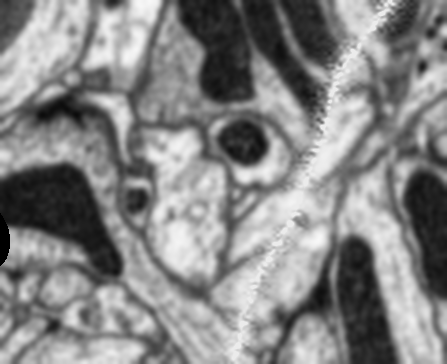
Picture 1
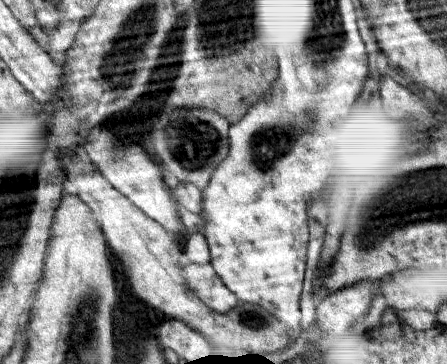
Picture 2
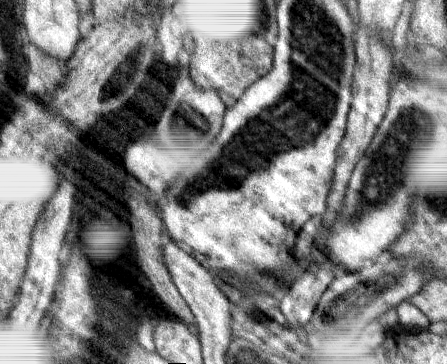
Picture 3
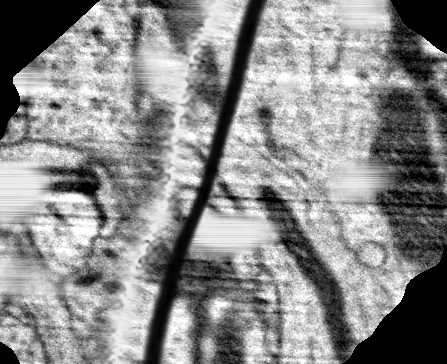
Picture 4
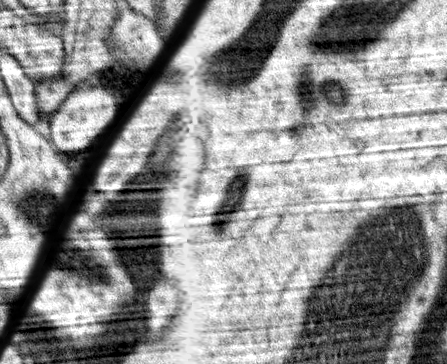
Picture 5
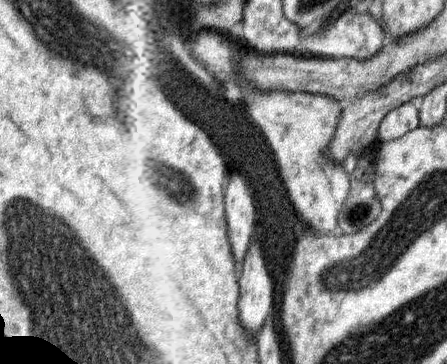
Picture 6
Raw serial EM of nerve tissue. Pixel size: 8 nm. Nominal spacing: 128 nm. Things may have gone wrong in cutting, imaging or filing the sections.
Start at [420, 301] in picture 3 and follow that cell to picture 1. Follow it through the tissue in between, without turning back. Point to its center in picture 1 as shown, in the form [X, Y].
[60, 287]

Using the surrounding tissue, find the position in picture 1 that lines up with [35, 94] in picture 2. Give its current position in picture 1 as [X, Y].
[399, 90]

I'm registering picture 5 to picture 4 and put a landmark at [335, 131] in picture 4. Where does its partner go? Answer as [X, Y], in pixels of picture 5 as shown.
[324, 221]

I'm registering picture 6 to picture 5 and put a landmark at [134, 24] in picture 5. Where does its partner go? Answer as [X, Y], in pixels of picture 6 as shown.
[330, 17]

